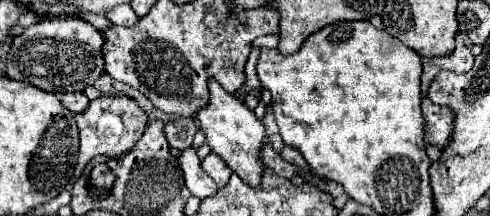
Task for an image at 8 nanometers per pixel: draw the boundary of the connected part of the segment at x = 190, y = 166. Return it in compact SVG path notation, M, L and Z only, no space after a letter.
M193 148L185 150L179 158L179 164L181 164L181 170L183 170L183 178L185 178L185 184L189 188L189 192L193 196L197 196L199 200L211 196L211 194L217 194L219 186L201 170L201 162L195 154Z

